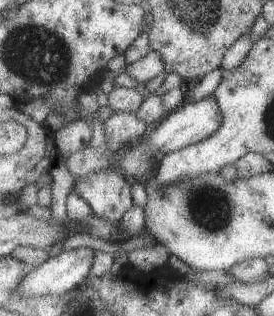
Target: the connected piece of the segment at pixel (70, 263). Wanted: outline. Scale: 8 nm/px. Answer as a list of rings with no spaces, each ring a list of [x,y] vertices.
[[[78,247],[61,252],[31,270],[19,288],[20,296],[61,296],[65,292],[75,291],[91,274],[98,252],[90,247]]]

